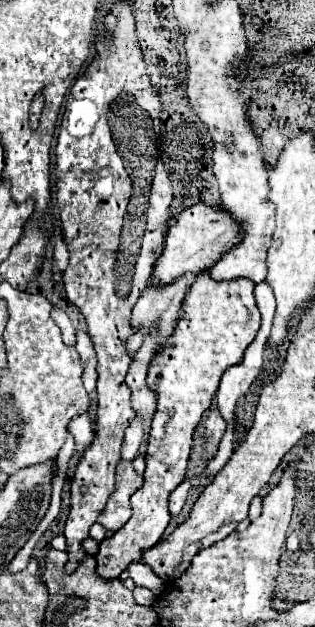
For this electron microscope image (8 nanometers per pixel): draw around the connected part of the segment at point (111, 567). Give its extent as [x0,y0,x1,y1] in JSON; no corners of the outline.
[96,272,260,578]

